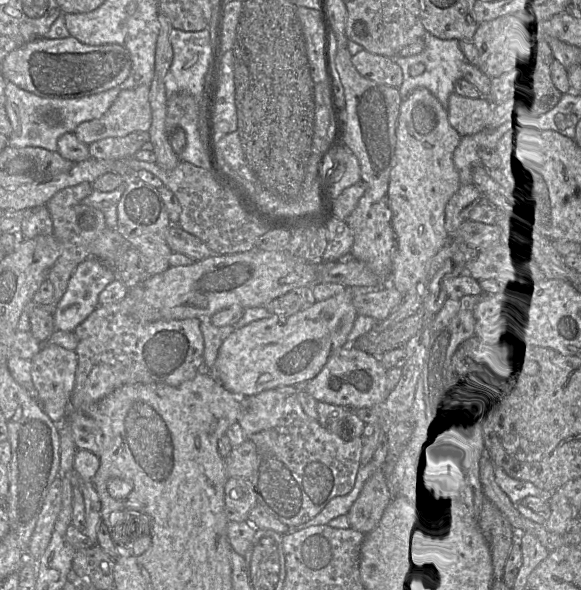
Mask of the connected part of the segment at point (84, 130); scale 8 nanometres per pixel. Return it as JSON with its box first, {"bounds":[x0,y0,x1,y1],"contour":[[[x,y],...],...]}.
{"bounds":[74,85,152,145],"contour":[[[148,85],[121,91],[102,117],[79,124],[74,134],[89,145],[108,137],[124,137],[135,131],[148,132],[152,121],[149,92]]]}

